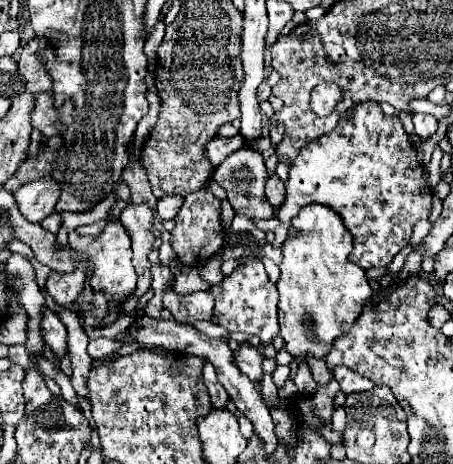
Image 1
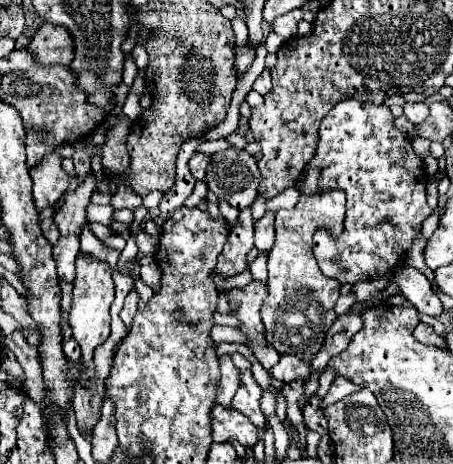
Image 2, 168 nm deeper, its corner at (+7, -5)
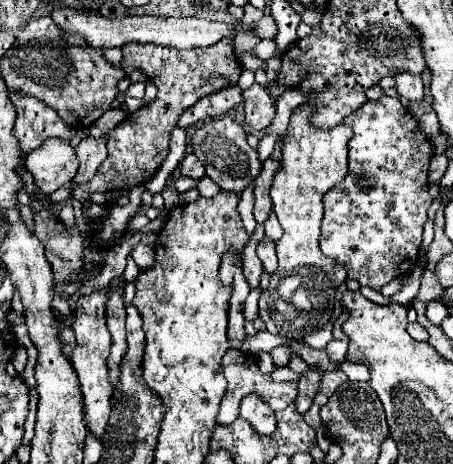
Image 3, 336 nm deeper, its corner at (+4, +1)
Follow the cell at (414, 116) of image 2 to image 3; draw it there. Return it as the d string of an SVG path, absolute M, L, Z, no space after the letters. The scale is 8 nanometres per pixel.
M394 76L396 80L396 90L400 92L400 96L412 100L412 102L422 102L424 100L424 84L420 76Z

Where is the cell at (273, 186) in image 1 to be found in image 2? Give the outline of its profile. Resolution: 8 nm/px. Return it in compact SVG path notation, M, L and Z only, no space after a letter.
M267 212L261 220L255 222L255 248L263 254L273 248L273 238L275 238L273 218L275 218L275 214Z

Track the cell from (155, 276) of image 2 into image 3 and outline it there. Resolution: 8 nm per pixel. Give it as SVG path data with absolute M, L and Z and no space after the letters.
M136 244L134 250L130 252L130 256L134 258L134 262L140 266L140 270L148 270L154 264L154 250L146 244Z

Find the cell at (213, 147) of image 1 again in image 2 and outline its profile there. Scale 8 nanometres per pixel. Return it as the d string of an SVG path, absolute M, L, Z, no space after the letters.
M193 154L189 160L189 170L195 176L195 180L205 180L205 168L209 164L209 154Z

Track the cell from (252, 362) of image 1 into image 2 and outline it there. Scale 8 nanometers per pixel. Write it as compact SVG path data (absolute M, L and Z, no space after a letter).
M245 370L241 374L241 386L237 390L237 394L233 396L233 402L231 402L231 408L245 414L259 430L267 430L267 422L265 422L265 416L263 412L259 410L259 398L261 398L261 388L259 384L255 382L253 374L249 370Z

